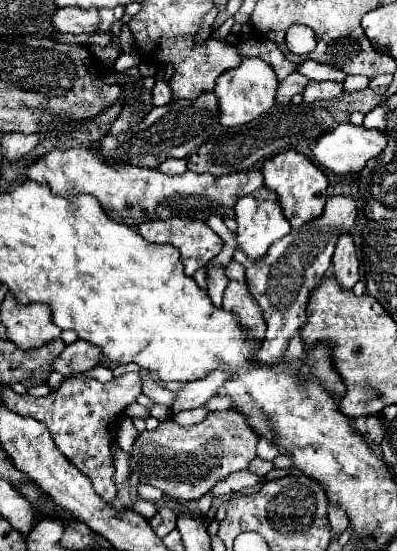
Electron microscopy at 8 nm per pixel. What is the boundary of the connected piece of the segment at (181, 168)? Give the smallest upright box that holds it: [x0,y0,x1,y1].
[157,158,187,174]

